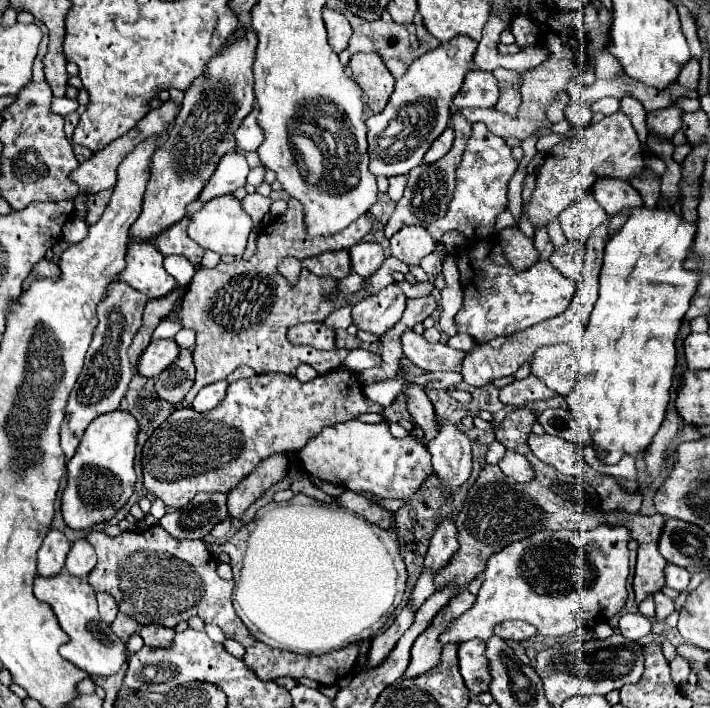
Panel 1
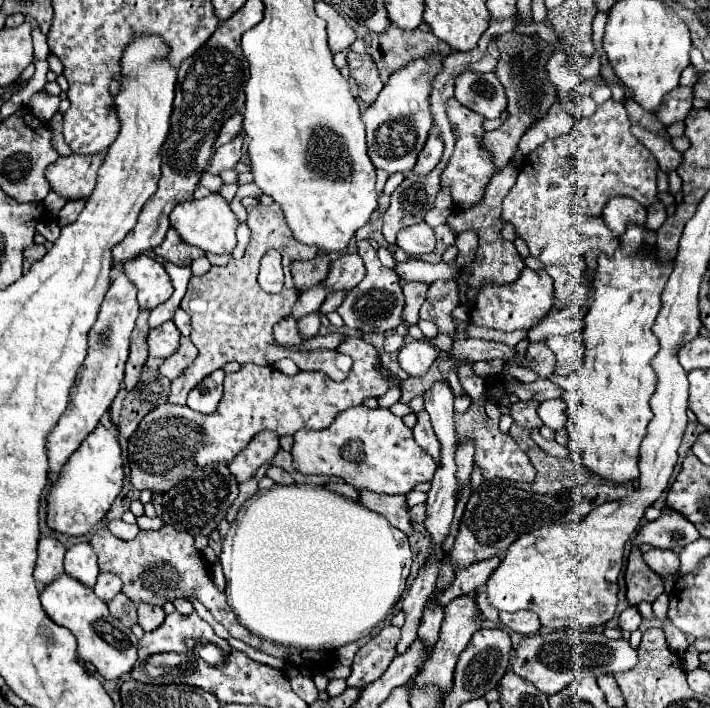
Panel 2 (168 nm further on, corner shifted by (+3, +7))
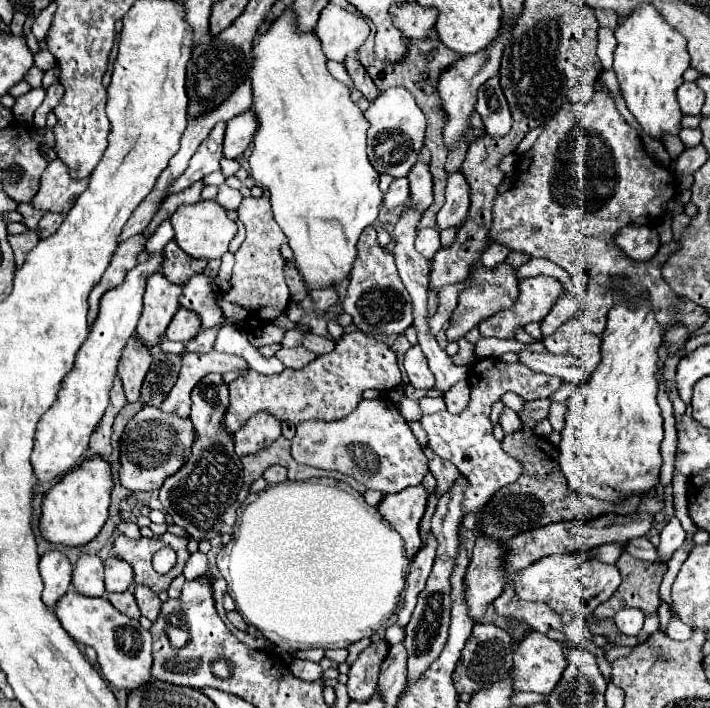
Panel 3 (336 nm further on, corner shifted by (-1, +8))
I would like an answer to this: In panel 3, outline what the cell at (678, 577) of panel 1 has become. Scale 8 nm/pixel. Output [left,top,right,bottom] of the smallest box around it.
[625,536,659,562]

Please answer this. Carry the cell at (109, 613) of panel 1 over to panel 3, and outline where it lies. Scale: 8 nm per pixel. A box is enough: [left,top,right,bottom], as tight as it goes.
[103,558,133,592]

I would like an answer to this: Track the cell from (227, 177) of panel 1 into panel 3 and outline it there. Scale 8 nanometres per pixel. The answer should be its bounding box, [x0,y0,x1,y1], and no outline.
[223,108,257,158]

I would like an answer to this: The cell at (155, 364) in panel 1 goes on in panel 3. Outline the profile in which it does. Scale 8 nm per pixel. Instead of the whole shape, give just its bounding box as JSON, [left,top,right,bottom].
[165,308,201,342]

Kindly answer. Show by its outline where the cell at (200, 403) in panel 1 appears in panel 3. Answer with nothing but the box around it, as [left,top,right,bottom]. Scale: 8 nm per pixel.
[159,374,241,540]

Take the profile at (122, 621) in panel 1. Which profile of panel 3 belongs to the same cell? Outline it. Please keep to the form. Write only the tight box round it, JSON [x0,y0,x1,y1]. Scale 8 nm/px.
[107,588,141,618]

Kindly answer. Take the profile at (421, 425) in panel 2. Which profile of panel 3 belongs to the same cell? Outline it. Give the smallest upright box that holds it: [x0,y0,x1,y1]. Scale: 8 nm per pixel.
[425,448,461,496]

